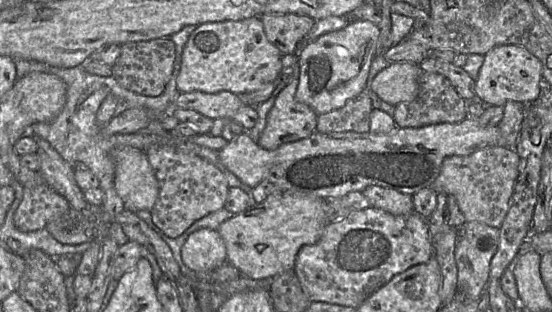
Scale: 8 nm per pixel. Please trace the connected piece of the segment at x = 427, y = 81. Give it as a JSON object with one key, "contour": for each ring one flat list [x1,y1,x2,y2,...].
{"contour":[[422,71,419,77,419,90,417,96,410,102,397,104,395,106,393,118,396,126,399,128,417,128,439,123,458,123,467,118,467,103,457,93,447,78,438,73]]}

